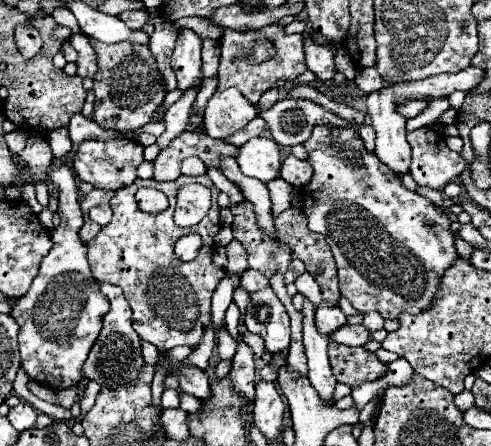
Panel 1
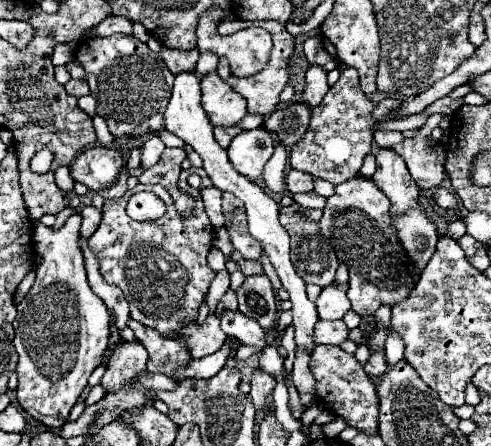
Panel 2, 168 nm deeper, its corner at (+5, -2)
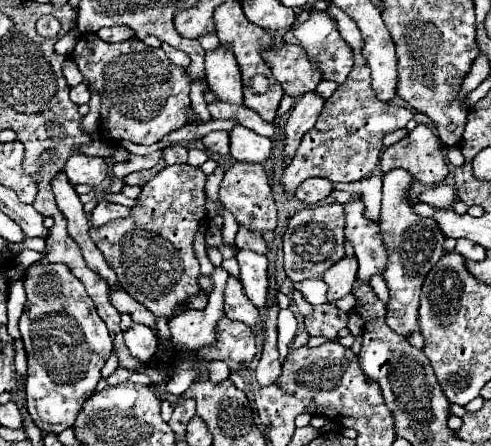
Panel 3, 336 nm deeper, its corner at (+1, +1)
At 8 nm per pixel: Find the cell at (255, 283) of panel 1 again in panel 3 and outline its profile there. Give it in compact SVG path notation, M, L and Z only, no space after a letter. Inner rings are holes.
M239 227L237 235L235 235L235 245L241 249L251 249L251 251L257 251L257 253L267 253L267 245L263 241L263 235L261 233L255 233L247 227Z

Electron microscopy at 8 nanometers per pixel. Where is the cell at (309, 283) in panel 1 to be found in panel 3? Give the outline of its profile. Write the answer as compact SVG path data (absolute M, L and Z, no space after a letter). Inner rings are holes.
M307 279L307 281L293 283L293 289L299 291L303 295L303 299L307 303L311 303L311 305L323 305L323 303L327 303L327 297L325 297L327 285L321 279Z

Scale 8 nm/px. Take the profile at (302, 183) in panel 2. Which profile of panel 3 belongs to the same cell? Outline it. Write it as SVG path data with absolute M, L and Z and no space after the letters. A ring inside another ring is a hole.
M311 177L307 181L303 181L303 185L299 185L295 197L307 205L317 205L319 201L323 201L325 197L331 195L333 191L333 183L329 179L319 179L319 177Z

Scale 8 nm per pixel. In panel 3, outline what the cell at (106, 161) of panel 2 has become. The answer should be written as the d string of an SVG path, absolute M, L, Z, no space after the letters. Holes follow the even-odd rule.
M71 155L65 163L65 175L71 185L99 185L107 177L107 163L99 157L87 157L87 155Z

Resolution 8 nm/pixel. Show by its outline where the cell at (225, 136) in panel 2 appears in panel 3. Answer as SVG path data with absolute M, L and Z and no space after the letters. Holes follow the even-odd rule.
M215 131L215 133L209 133L203 141L205 149L217 153L217 155L229 155L229 135L227 131Z

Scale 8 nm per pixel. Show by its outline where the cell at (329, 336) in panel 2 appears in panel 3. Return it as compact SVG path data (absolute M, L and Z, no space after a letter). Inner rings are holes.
M323 303L323 305L315 305L311 315L303 319L305 321L305 329L311 337L327 337L327 339L335 339L337 333L347 327L347 313L343 313L341 309L337 309L331 303Z

